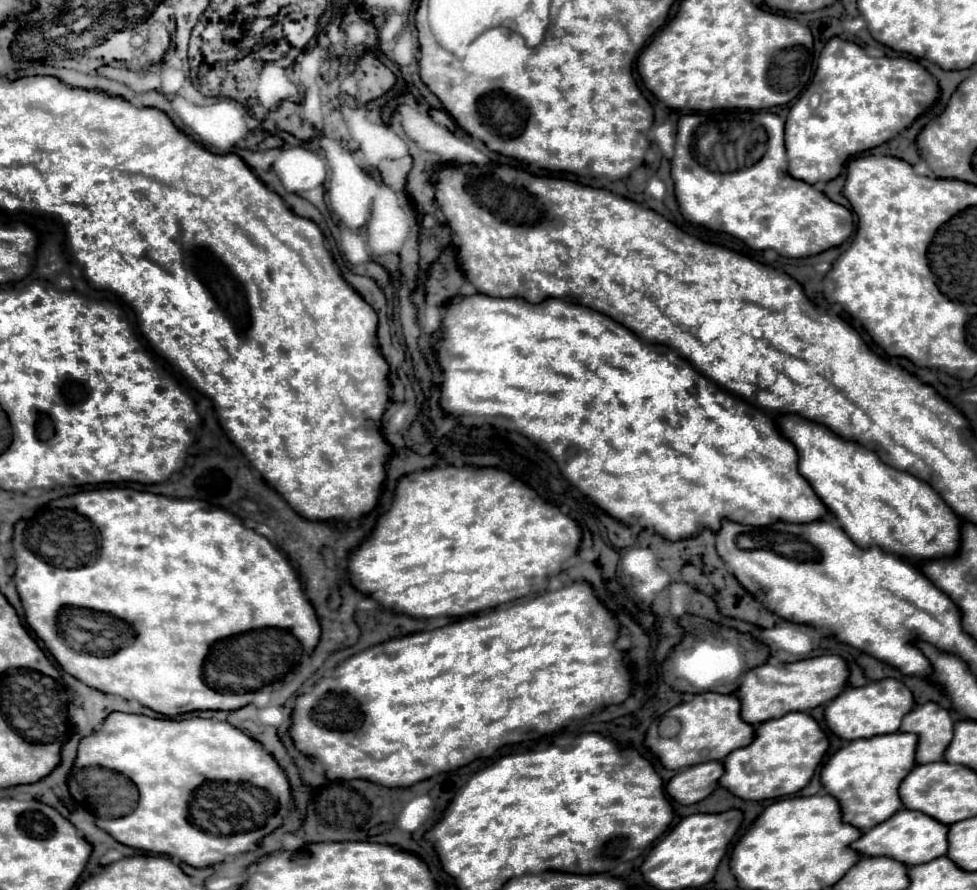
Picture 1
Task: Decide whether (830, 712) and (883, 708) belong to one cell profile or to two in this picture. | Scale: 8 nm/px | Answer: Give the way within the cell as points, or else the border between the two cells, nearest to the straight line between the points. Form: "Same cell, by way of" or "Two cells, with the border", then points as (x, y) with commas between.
Same cell, by way of (844, 702), (878, 711)

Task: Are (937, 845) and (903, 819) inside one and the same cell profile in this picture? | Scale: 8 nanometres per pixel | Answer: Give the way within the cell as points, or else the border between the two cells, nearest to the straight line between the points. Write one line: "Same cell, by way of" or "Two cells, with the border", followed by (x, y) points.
Same cell, by way of (934, 851), (922, 851), (919, 833)

